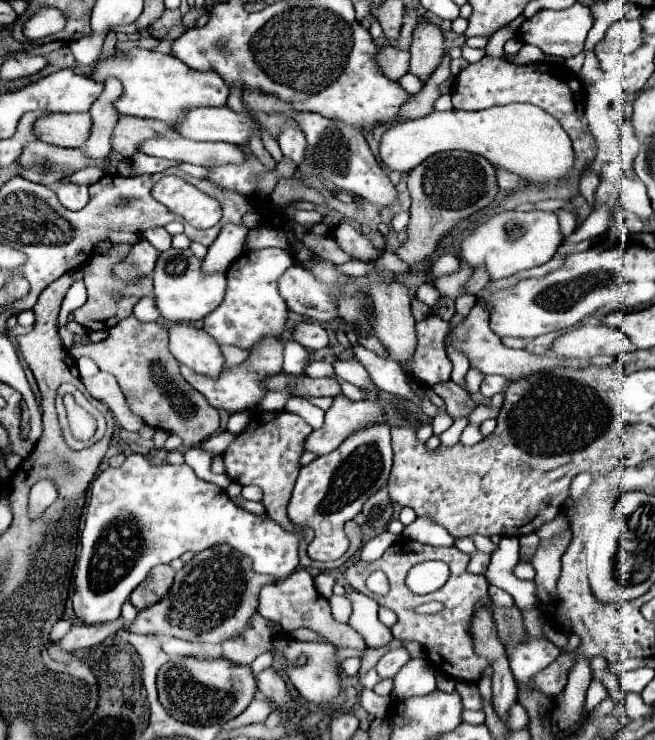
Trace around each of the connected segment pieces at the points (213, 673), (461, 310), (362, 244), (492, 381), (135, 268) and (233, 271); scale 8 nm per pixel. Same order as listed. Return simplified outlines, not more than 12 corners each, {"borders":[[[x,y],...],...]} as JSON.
{"borders":[[[170,656],[162,706],[182,722],[218,724],[252,702],[250,666]],[[468,294],[456,298],[456,314],[466,318],[476,296]],[[342,222],[330,230],[338,246],[354,260],[372,262],[376,248],[364,234]],[[484,376],[480,392],[492,398],[502,392],[508,380]],[[150,242],[136,244],[134,264],[116,264],[114,274],[122,280],[144,278],[158,258]],[[282,248],[244,252],[222,304],[204,318],[218,342],[244,350],[280,338],[288,306]]]}

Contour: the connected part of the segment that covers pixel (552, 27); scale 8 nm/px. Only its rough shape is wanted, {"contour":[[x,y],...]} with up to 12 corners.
{"contour":[[576,2],[522,22],[522,42],[568,59],[583,51],[592,14]]}

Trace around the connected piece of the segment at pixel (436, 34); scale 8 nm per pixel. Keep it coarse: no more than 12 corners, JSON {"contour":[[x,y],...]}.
{"contour":[[418,22],[410,72],[428,80],[444,58],[438,24]]}

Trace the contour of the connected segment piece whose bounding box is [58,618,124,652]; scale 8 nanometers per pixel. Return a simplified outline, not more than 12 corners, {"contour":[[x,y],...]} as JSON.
{"contour":[[124,620],[74,624],[58,642],[62,650],[80,650],[104,642],[124,628]]}

